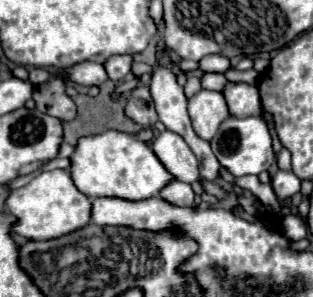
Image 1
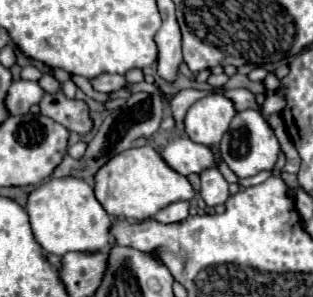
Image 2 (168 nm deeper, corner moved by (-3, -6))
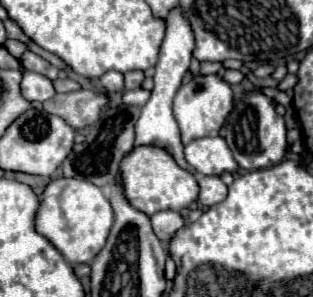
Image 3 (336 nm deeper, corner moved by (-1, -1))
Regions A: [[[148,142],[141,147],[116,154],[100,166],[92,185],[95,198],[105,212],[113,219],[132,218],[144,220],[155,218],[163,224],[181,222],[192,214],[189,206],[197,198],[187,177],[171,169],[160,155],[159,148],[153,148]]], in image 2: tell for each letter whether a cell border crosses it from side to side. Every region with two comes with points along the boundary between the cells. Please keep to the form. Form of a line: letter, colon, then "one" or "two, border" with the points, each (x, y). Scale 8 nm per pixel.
A: two, border (191, 202), (185, 199), (173, 201), (163, 206), (152, 217)

